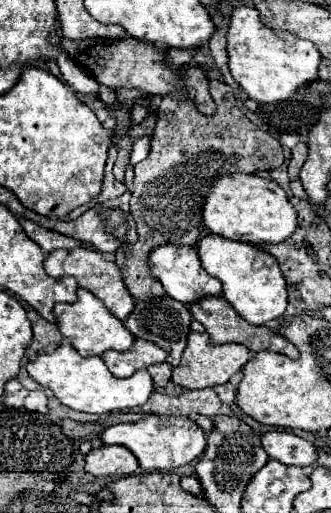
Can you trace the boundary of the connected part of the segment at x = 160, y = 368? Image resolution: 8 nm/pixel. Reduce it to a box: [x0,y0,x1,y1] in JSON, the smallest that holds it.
[147,362,171,388]

